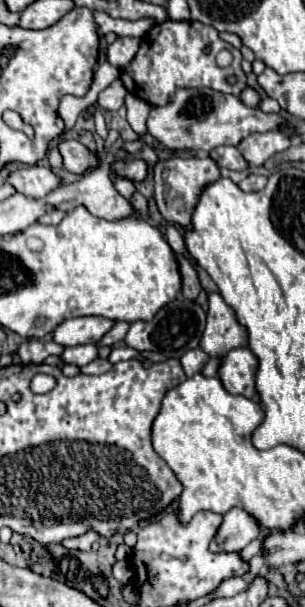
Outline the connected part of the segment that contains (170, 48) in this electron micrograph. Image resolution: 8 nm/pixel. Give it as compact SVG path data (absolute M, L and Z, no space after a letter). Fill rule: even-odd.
M166 20L160 24L154 24L140 40L140 50L134 56L134 60L120 70L120 80L126 86L128 92L136 94L150 106L164 106L170 102L174 90L180 88L212 88L224 94L238 96L246 88L246 74L240 68L242 54L238 48L232 48L228 42L224 42L212 26L206 26L202 22L176 22ZM212 44L212 52L204 54L204 46ZM228 48L234 54L234 62L230 68L220 68L216 64L216 54ZM234 74L238 82L232 86L226 82L226 78Z

